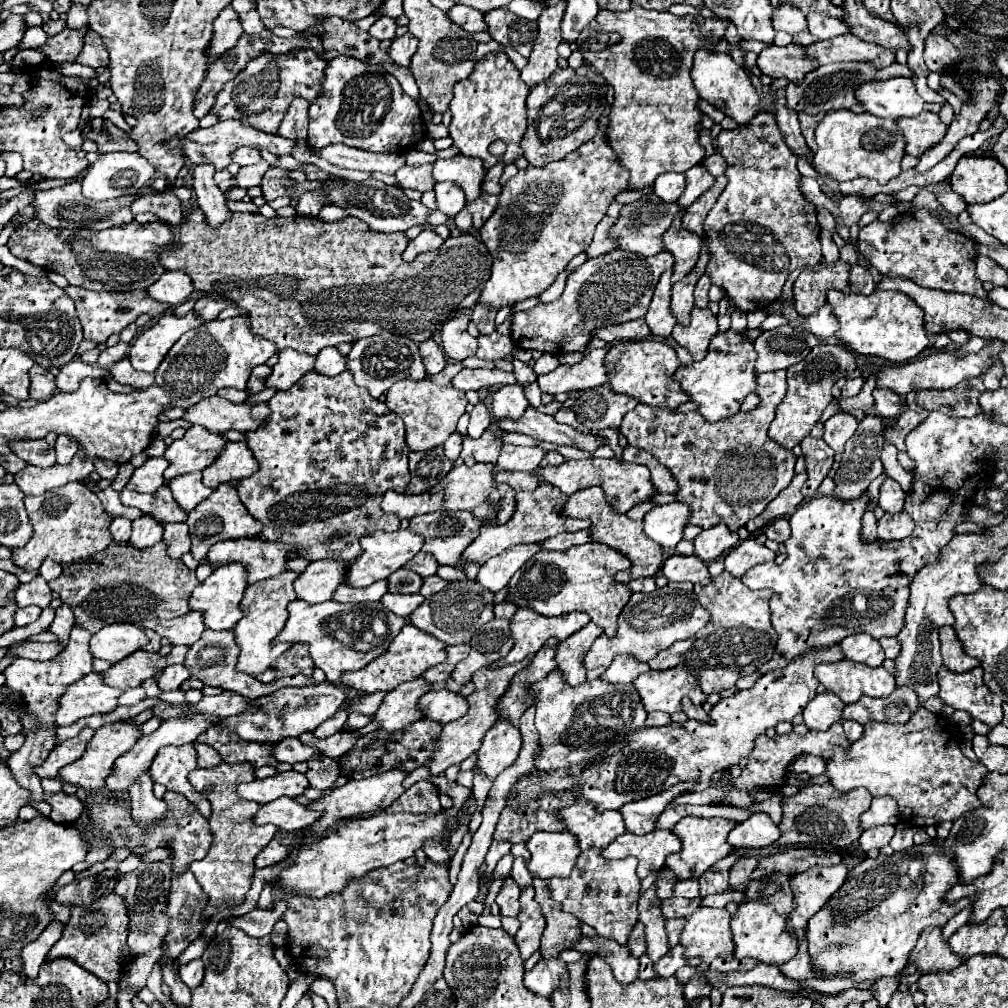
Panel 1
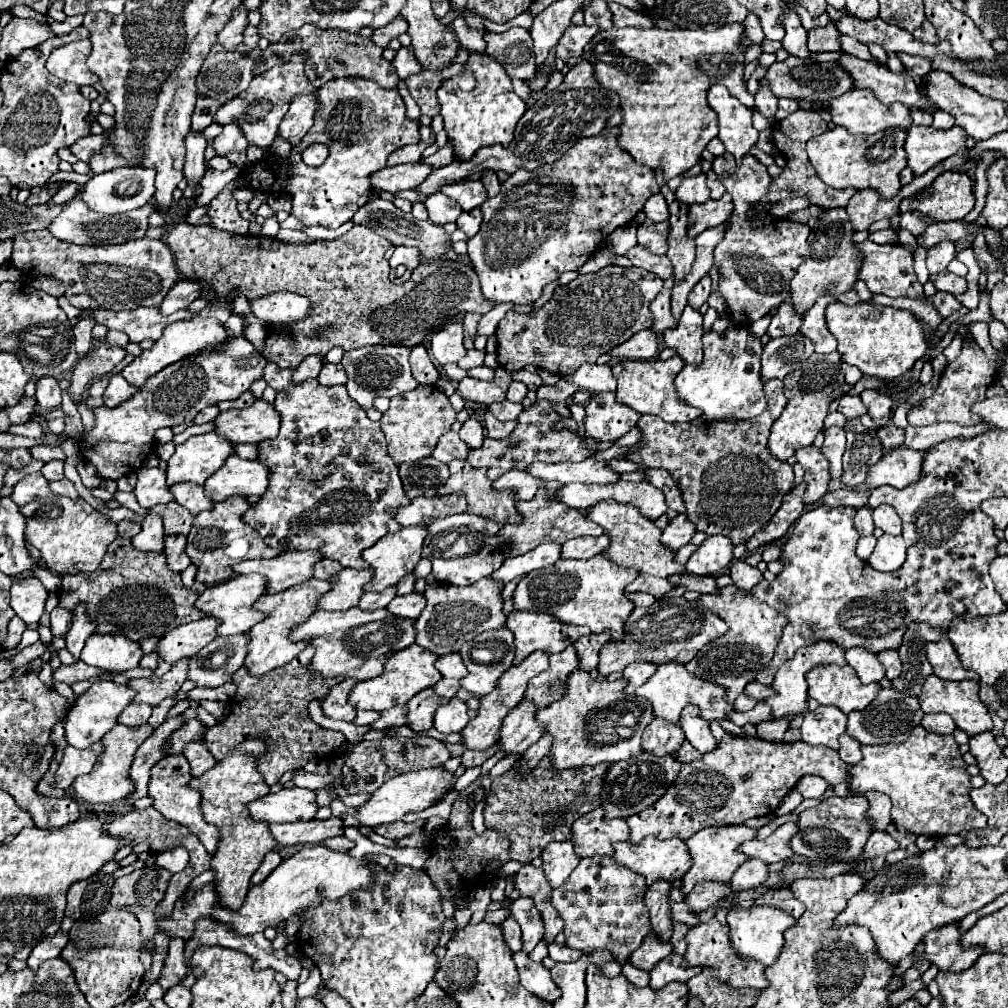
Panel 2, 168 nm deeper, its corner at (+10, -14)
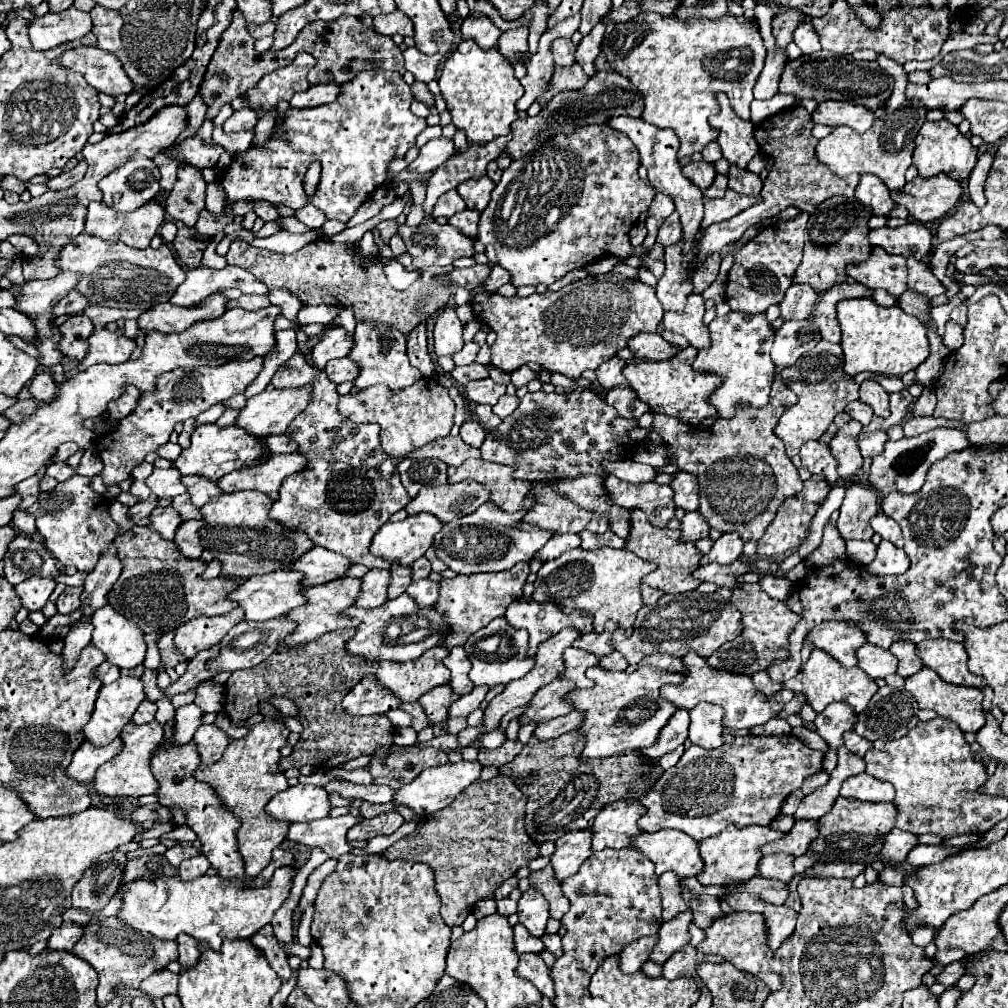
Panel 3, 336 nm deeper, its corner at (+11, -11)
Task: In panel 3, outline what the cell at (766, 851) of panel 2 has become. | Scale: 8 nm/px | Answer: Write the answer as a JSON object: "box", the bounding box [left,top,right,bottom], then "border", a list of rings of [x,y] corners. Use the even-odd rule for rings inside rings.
{"box":[761,820,819,856],"border":[[[797,820],[797,824],[793,826],[791,832],[785,834],[785,838],[775,840],[771,844],[765,844],[765,848],[761,848],[763,854],[777,854],[777,852],[785,852],[785,854],[793,854],[793,856],[801,856],[807,852],[809,844],[813,842],[813,838],[819,836],[819,822],[817,820]]]}

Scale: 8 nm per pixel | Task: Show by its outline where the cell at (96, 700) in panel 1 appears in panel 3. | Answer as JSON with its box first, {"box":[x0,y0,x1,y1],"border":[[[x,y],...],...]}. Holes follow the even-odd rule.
{"box":[85,676,145,746],"border":[[[121,676],[113,684],[103,686],[95,702],[95,712],[85,726],[85,738],[95,746],[113,742],[121,734],[121,728],[131,722],[143,700],[145,692],[139,678]]]}

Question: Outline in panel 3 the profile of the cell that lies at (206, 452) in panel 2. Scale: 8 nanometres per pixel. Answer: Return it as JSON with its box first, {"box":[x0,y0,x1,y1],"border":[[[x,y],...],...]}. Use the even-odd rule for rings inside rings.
{"box":[173,424,269,480],"border":[[[203,424],[191,436],[191,446],[181,452],[181,456],[173,462],[173,466],[181,474],[199,474],[209,480],[219,480],[233,470],[241,470],[247,466],[257,466],[269,458],[269,448],[263,444],[263,436],[253,436],[245,432],[245,428],[237,426],[217,426]]]}

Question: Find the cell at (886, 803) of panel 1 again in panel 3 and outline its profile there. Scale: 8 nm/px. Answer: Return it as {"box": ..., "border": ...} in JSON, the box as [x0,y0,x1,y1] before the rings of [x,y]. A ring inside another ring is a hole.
{"box":[841,774,895,802],"border":[[[857,774],[847,778],[841,784],[841,796],[859,796],[861,800],[869,800],[869,802],[891,802],[895,796],[895,790],[889,782],[881,782],[875,776],[869,774]]]}

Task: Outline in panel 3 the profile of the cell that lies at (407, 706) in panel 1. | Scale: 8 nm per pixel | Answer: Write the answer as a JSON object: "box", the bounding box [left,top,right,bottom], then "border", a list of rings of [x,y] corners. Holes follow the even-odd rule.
{"box":[419,684,459,724],"border":[[[445,684],[445,686],[437,686],[431,692],[427,692],[425,696],[421,696],[419,704],[423,706],[423,710],[425,710],[431,724],[441,724],[449,718],[449,706],[455,700],[459,700],[459,698],[451,690],[451,686]]]}

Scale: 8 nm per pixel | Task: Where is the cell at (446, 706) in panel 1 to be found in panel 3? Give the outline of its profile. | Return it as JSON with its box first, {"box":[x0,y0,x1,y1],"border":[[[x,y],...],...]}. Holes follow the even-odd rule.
{"box":[449,686,489,716],"border":[[[475,686],[469,694],[461,696],[451,708],[449,708],[449,716],[469,716],[473,710],[477,710],[481,706],[481,702],[485,700],[485,694],[489,690],[487,688],[481,688],[481,686]]]}

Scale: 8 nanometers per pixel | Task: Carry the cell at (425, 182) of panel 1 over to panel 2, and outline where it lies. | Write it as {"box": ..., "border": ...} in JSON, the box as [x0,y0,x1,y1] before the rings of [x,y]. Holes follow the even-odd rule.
{"box":[416,61,618,195],"border":[[[580,61],[578,65],[570,67],[562,85],[554,91],[548,91],[546,95],[548,97],[540,97],[534,105],[530,105],[526,109],[526,113],[522,115],[522,119],[518,121],[512,147],[500,147],[500,145],[482,147],[482,151],[478,151],[474,155],[474,159],[470,159],[470,161],[456,161],[454,159],[450,165],[434,169],[418,185],[416,191],[424,193],[424,195],[432,195],[432,193],[440,191],[442,185],[462,181],[462,179],[466,179],[466,175],[474,175],[474,173],[484,171],[484,169],[514,173],[518,169],[536,171],[538,167],[552,165],[562,155],[566,155],[566,151],[570,147],[574,147],[574,143],[578,143],[578,139],[598,135],[604,129],[610,115],[618,109],[616,93],[602,89],[596,83],[596,79],[592,75],[592,65],[588,61]]]}

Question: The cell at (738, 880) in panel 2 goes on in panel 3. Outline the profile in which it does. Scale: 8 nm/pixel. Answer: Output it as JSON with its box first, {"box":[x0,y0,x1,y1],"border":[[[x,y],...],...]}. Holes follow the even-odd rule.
{"box":[759,854,795,882],"border":[[[771,854],[771,856],[763,856],[759,862],[759,872],[763,878],[771,878],[771,880],[781,880],[781,882],[791,882],[791,878],[795,876],[795,868],[793,868],[795,856],[789,854]]]}

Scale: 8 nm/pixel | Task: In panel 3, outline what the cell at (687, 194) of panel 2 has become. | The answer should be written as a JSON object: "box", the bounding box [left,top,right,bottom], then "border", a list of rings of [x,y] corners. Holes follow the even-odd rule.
{"box":[683,160,715,192],"border":[[[701,160],[701,162],[689,162],[685,168],[683,168],[683,174],[689,176],[689,180],[693,180],[693,184],[697,184],[703,192],[711,186],[713,178],[715,178],[715,168],[713,164]]]}

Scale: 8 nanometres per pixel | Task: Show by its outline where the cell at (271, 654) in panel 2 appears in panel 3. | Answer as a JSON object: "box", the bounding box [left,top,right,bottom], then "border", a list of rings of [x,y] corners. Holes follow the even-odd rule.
{"box":[281,578,361,646],"border":[[[339,578],[339,580],[333,580],[333,582],[327,582],[327,584],[321,584],[321,586],[311,586],[305,590],[305,596],[307,596],[307,604],[305,606],[299,606],[295,610],[291,610],[287,616],[291,620],[295,620],[299,626],[293,634],[289,634],[281,646],[297,646],[297,644],[305,644],[305,642],[311,642],[319,636],[323,636],[325,632],[331,632],[331,630],[339,630],[339,628],[357,628],[359,620],[353,620],[353,618],[347,618],[343,616],[343,612],[355,604],[357,600],[357,594],[361,592],[361,578]]]}

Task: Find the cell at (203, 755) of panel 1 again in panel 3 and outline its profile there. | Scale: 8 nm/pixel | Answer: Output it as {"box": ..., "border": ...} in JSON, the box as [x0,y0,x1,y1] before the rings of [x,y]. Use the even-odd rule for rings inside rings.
{"box":[193,724,229,764],"border":[[[203,724],[197,732],[193,742],[199,748],[201,754],[201,762],[203,764],[215,764],[221,756],[225,746],[229,744],[229,736],[225,734],[225,730],[213,726],[213,724]]]}

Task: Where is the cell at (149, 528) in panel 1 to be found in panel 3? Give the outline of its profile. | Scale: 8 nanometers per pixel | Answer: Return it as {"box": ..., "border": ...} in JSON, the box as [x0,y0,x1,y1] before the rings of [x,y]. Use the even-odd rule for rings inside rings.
{"box":[151,506,183,540],"border":[[[159,506],[151,512],[151,528],[155,528],[167,540],[173,540],[181,522],[183,522],[181,514],[173,506],[167,506],[167,508]]]}

